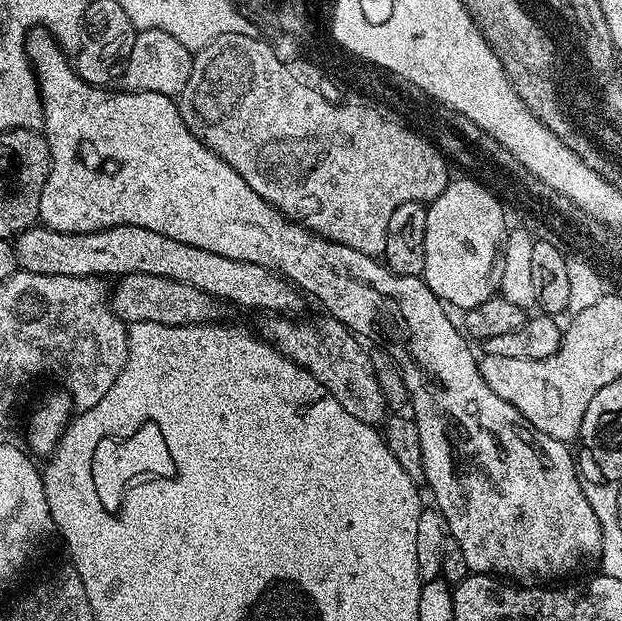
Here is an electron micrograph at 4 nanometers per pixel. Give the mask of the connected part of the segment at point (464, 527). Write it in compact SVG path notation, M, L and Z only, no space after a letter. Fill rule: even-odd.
M30 28L25 38L25 52L29 55L29 62L33 65L33 72L37 75L37 82L41 90L41 109L45 115L43 135L49 143L49 173L47 182L43 182L43 198L39 198L39 220L44 227L60 232L94 232L115 226L143 226L147 230L155 230L167 238L175 238L175 242L187 242L191 246L199 246L203 250L211 250L215 254L223 254L227 258L255 262L264 268L271 268L281 273L289 283L297 285L306 297L318 300L324 311L340 324L348 324L354 333L360 334L366 341L376 342L384 347L386 352L393 355L393 361L401 369L403 382L407 382L409 402L413 405L412 420L418 426L419 450L422 452L422 464L425 471L425 484L433 491L433 500L436 511L441 513L445 521L448 535L459 542L459 550L463 550L463 558L467 558L467 566L473 574L492 574L497 578L508 578L521 586L541 586L546 582L561 582L572 572L581 572L584 568L598 567L601 558L601 531L599 522L588 504L587 498L581 489L582 477L577 476L577 468L573 465L573 456L567 445L556 435L540 432L511 406L511 402L503 402L487 382L483 382L483 374L479 363L478 353L473 353L474 345L467 339L460 327L453 325L448 316L446 305L436 296L421 276L400 276L386 268L380 259L363 254L359 250L351 250L351 246L343 246L339 242L329 240L325 236L318 236L316 232L305 228L296 220L288 219L275 206L271 206L235 169L219 154L215 154L192 130L183 122L181 112L177 108L177 100L172 96L155 94L154 92L109 92L108 87L89 84L78 74L76 67L67 57L66 49L57 43L57 39L46 28ZM125 132L133 132L133 140Z

